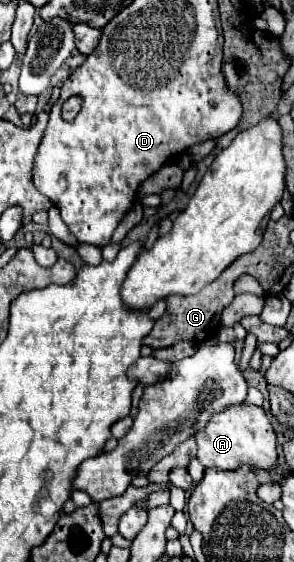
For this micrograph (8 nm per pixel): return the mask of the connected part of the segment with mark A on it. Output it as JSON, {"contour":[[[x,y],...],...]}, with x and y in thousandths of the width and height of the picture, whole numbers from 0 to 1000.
{"contour":[[[793,721],[759,735],[731,735],[704,760],[663,778],[677,802],[670,817],[690,831],[745,831],[759,838],[806,835],[813,827],[854,827],[867,835],[929,842],[942,831],[942,785],[935,767],[888,724]]]}

